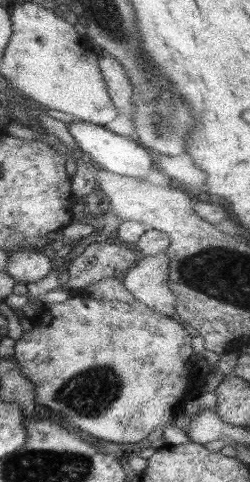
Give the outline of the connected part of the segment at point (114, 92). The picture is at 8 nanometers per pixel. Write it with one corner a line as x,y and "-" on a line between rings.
98,55
97,61
112,104
118,113
124,114
127,119
130,119
133,106
130,105
131,88
128,76
124,74
122,66
112,56

